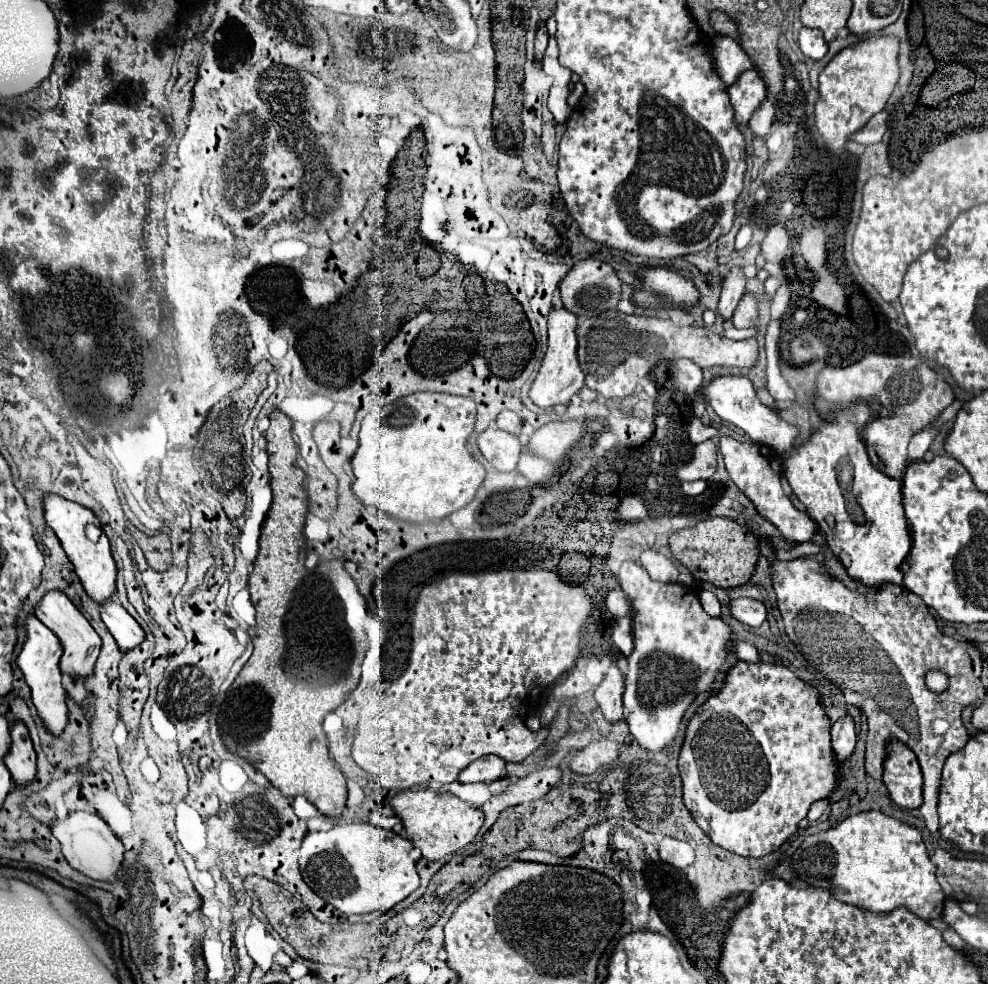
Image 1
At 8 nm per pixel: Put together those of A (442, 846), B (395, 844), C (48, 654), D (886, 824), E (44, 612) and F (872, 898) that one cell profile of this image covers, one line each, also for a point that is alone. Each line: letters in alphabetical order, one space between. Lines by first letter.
A
B
C
D F
E

